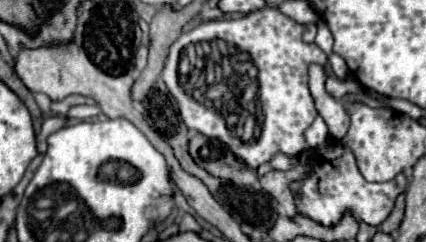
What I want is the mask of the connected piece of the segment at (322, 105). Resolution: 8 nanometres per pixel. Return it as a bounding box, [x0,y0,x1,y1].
[308,65,350,139]

